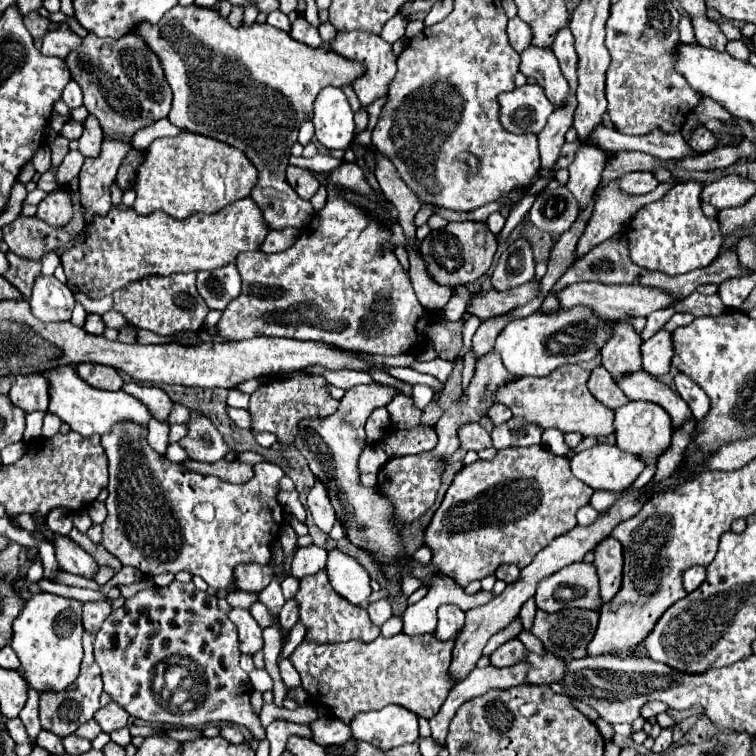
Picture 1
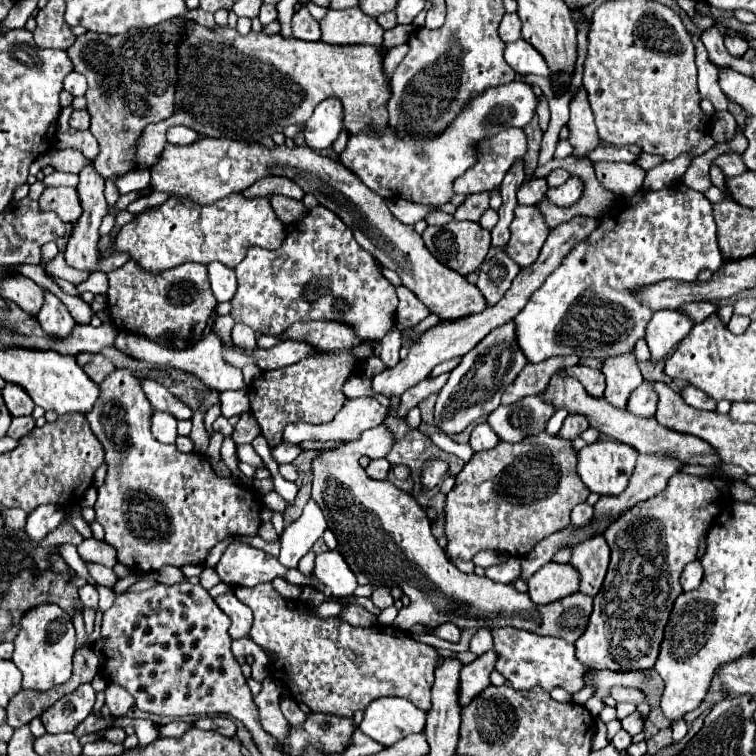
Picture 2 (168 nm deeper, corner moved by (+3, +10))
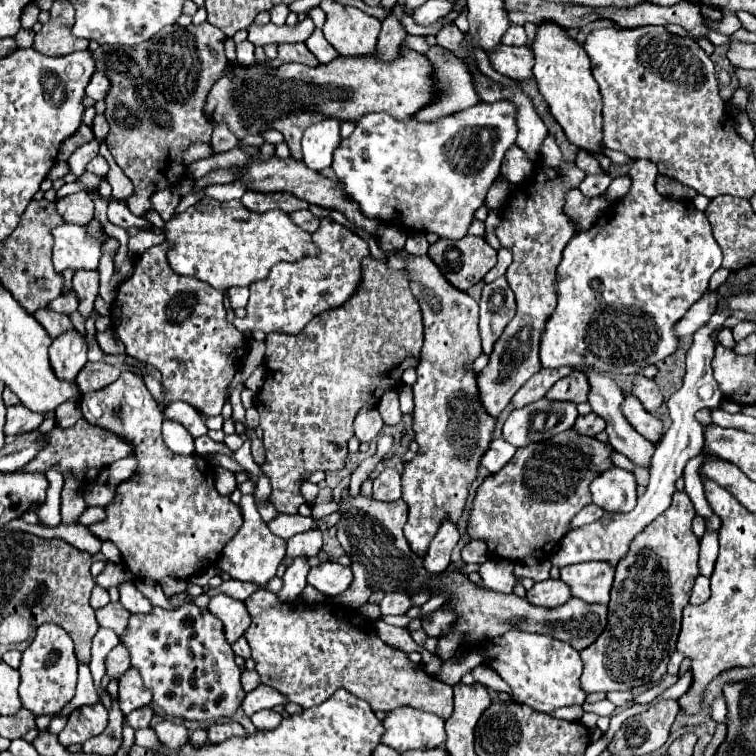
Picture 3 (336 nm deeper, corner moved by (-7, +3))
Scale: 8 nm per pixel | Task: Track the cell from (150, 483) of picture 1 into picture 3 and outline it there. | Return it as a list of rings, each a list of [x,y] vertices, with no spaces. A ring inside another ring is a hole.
[[[122,371],[122,375],[110,383],[106,389],[82,395],[82,413],[84,419],[92,425],[102,425],[104,429],[114,431],[116,435],[128,439],[134,445],[134,457],[142,469],[132,481],[118,485],[118,493],[112,505],[106,507],[106,519],[102,523],[88,525],[88,531],[96,535],[100,541],[112,541],[124,559],[124,565],[130,573],[138,579],[154,579],[160,581],[162,577],[174,579],[188,579],[190,575],[214,565],[220,557],[224,545],[238,533],[242,525],[240,507],[236,507],[230,497],[222,497],[214,487],[214,471],[212,465],[200,455],[176,455],[172,453],[166,443],[162,441],[160,427],[162,427],[162,409],[156,405],[154,397],[148,393],[140,375],[132,371]]]

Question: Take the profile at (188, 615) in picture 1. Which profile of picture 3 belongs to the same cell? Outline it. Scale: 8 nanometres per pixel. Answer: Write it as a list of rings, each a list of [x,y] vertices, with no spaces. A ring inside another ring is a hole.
[[[186,603],[176,611],[154,607],[150,615],[132,615],[122,643],[132,655],[132,667],[140,669],[144,685],[152,691],[152,703],[166,715],[208,721],[232,717],[240,707],[240,669],[224,641],[222,623],[208,609]]]

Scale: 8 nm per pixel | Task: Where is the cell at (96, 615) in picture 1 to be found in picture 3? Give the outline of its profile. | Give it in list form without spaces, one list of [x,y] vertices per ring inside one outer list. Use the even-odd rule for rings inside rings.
[[[96,585],[96,587],[92,589],[92,595],[90,595],[90,605],[92,605],[92,609],[100,609],[100,607],[104,607],[104,605],[108,605],[108,603],[110,603],[108,591],[102,589],[100,585]]]

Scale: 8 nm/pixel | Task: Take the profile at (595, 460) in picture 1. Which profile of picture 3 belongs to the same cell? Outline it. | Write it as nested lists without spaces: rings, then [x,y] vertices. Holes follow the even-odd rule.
[[[620,467],[598,475],[592,485],[592,503],[606,513],[630,513],[636,505],[636,477]]]

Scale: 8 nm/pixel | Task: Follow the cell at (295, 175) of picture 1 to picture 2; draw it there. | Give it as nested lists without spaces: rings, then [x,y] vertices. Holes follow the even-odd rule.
[[[268,176],[262,178],[260,182],[252,184],[248,190],[242,192],[246,198],[256,198],[256,196],[272,196],[272,194],[284,194],[296,200],[302,200],[304,192],[300,190],[300,186],[296,186],[296,182],[288,180],[288,178],[280,178],[280,176]]]

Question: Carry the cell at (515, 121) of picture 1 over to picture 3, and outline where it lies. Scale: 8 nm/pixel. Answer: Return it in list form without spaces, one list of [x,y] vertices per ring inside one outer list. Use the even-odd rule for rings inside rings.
[[[510,101],[478,103],[438,121],[398,121],[386,113],[366,113],[358,119],[350,137],[342,139],[334,151],[332,169],[342,183],[344,195],[358,203],[362,215],[386,225],[400,225],[406,231],[434,233],[440,239],[458,241],[468,235],[474,213],[484,205],[486,193],[500,175],[500,163],[506,149],[516,141],[516,107]]]

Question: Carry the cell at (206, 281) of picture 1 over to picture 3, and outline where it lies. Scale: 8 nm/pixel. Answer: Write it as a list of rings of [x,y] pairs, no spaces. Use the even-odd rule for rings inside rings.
[[[232,287],[226,293],[228,293],[228,299],[230,299],[230,307],[232,309],[246,307],[246,303],[248,303],[248,287]]]

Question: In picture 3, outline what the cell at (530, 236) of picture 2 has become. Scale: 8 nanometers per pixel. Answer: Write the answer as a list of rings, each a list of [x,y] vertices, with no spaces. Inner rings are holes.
[[[548,135],[540,145],[532,175],[512,187],[502,207],[502,221],[494,229],[494,233],[500,243],[508,251],[512,251],[514,257],[512,265],[506,271],[506,281],[516,295],[516,315],[506,325],[502,337],[496,341],[494,351],[490,353],[488,367],[478,375],[482,405],[492,417],[498,417],[500,411],[510,403],[512,395],[524,385],[524,381],[540,369],[538,345],[542,339],[542,325],[546,325],[546,317],[550,317],[550,313],[554,311],[558,295],[556,267],[560,265],[562,249],[576,233],[574,221],[570,221],[564,213],[566,193],[578,187],[584,177],[586,173],[568,163],[554,137]]]

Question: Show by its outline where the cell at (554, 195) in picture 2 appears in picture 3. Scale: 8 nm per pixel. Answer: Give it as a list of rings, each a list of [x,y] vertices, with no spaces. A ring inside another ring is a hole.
[[[588,175],[588,177],[582,181],[580,191],[582,191],[582,195],[586,195],[586,197],[598,197],[598,195],[606,193],[606,189],[608,189],[610,183],[612,183],[610,177],[604,177],[604,175]]]

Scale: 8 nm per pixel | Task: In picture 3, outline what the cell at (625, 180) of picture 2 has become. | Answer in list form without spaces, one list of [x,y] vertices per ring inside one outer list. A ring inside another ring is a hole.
[[[578,151],[578,155],[576,155],[576,161],[574,161],[574,165],[576,165],[578,169],[586,171],[588,175],[604,175],[604,171],[602,171],[602,167],[600,167],[598,159],[596,159],[594,155],[586,153],[586,151]]]

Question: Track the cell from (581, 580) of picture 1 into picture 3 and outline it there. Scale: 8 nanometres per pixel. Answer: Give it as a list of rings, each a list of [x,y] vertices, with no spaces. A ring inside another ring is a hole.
[[[554,579],[540,581],[526,593],[526,601],[530,601],[532,605],[538,605],[538,607],[560,607],[570,597],[572,597],[570,589],[560,579],[558,581],[554,581]]]

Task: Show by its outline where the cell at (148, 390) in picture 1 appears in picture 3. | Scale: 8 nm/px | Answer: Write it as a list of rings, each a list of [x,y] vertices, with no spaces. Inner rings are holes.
[[[176,401],[172,403],[170,407],[164,409],[164,415],[168,419],[174,419],[178,421],[180,425],[184,425],[192,437],[200,437],[200,435],[206,435],[208,433],[208,427],[204,425],[202,417],[194,411],[194,407],[190,407],[188,403],[182,403],[182,401]]]

